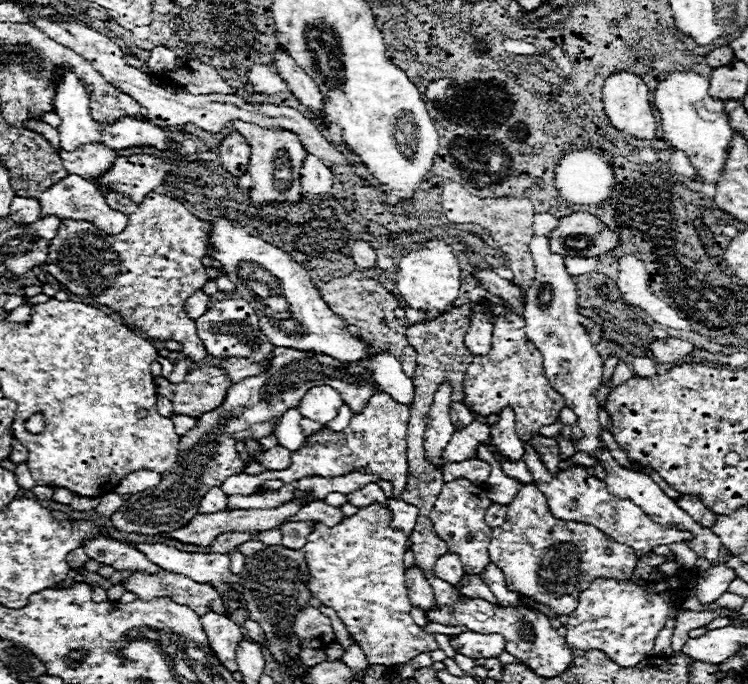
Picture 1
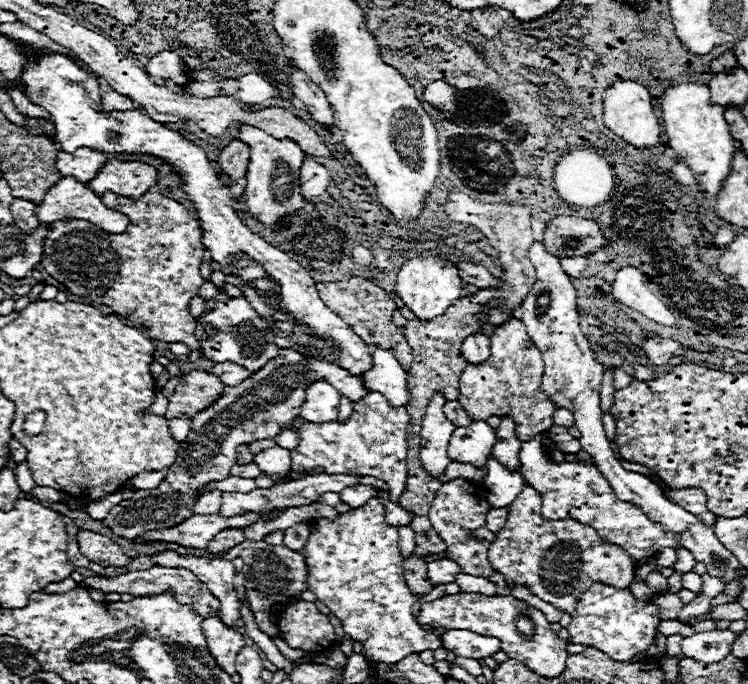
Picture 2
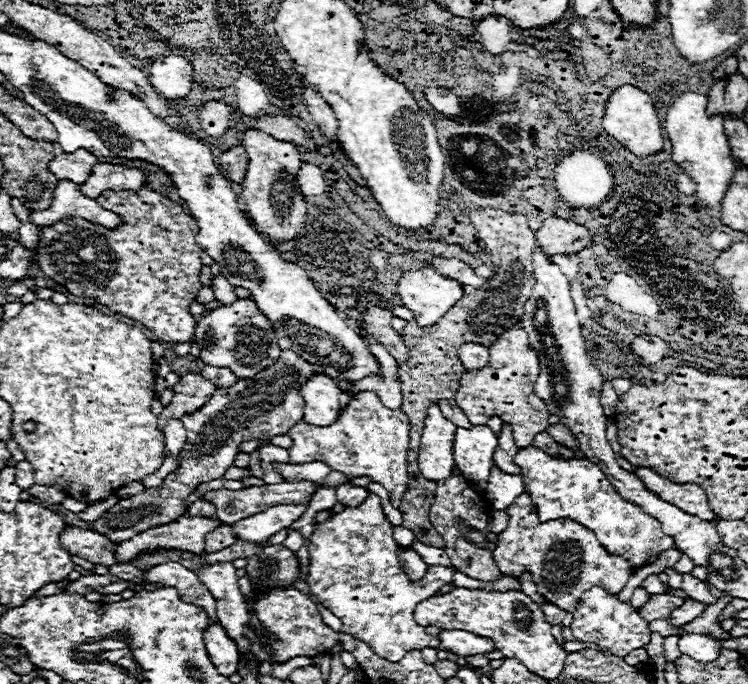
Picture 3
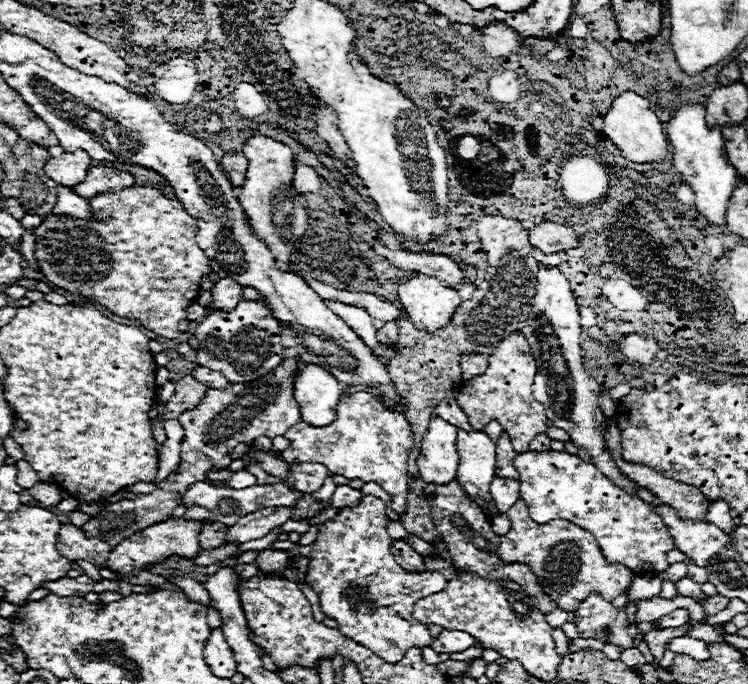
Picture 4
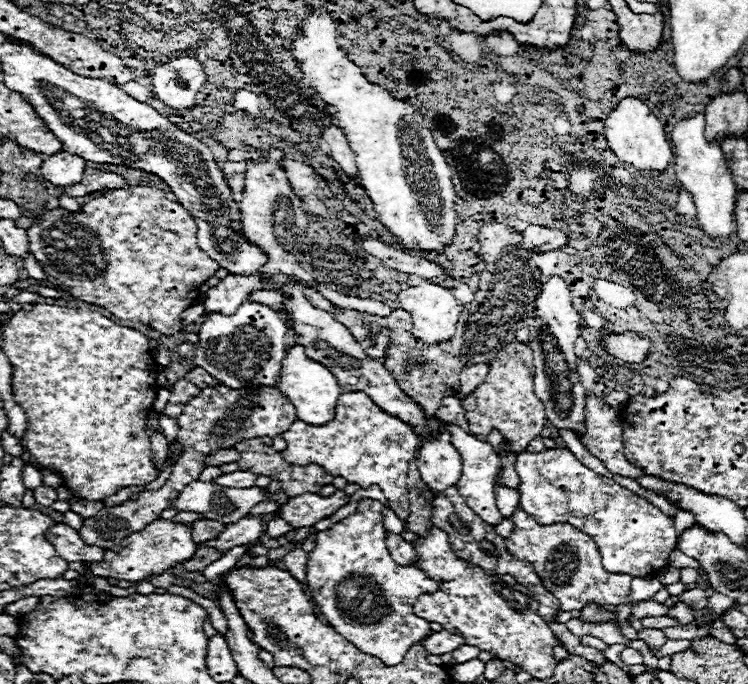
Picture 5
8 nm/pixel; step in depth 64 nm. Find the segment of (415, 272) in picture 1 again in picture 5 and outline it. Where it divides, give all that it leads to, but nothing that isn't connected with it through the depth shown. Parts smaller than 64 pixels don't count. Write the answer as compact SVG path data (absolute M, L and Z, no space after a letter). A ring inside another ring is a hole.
M422 280L418 286L408 286L406 290L402 290L398 294L398 302L402 310L408 310L412 314L412 322L414 322L412 334L416 338L424 340L426 344L436 344L452 338L462 306L448 288L442 288L430 280Z

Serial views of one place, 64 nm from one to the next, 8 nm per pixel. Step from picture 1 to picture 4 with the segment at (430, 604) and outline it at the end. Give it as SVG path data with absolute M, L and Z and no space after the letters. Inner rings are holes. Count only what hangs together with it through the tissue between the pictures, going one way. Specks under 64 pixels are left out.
M394 540L392 554L396 556L396 562L404 570L408 570L408 572L424 572L424 560L422 560L422 556L416 550L412 550L406 542Z

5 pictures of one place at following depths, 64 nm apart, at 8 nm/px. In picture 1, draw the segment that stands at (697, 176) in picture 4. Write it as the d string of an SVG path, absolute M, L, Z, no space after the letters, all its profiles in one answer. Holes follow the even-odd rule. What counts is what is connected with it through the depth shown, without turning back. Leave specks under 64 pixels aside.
M692 70L672 72L670 76L666 76L666 80L658 82L654 90L654 106L660 112L662 138L688 156L704 182L716 184L724 168L726 150L732 140L732 128L722 100L708 94L708 84L710 80L706 76L700 76Z

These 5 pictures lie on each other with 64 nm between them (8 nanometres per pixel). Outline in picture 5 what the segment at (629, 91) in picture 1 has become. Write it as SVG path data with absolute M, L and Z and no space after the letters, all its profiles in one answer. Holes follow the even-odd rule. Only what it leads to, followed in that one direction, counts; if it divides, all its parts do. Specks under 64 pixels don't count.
M628 96L618 102L618 106L604 120L604 136L610 148L614 150L614 154L622 162L628 162L638 170L660 170L662 172L672 162L674 154L666 138L664 126L640 98Z

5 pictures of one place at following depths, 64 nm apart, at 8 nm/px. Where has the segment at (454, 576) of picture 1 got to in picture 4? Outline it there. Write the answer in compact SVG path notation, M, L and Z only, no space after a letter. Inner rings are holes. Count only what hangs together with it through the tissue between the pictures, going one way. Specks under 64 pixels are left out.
M364 496L358 506L342 508L338 516L320 526L316 540L310 544L312 552L308 554L308 576L306 582L320 598L320 608L326 616L338 622L338 630L370 648L382 660L396 664L404 658L408 648L424 648L430 646L434 636L430 636L428 626L420 624L412 618L412 608L416 600L436 594L446 588L448 580L444 574L436 571L426 571L422 574L412 574L400 568L392 556L392 538L388 536L388 516L384 514L384 502L376 496Z

